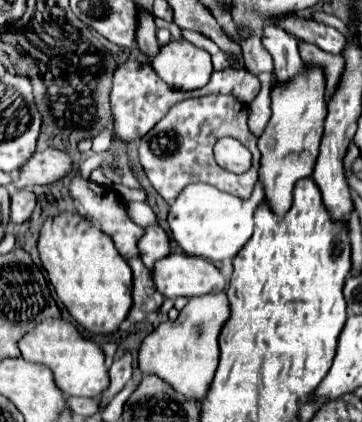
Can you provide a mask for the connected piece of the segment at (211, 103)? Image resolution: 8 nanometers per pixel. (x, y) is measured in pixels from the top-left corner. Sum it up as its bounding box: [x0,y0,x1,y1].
[139,96,259,204]

